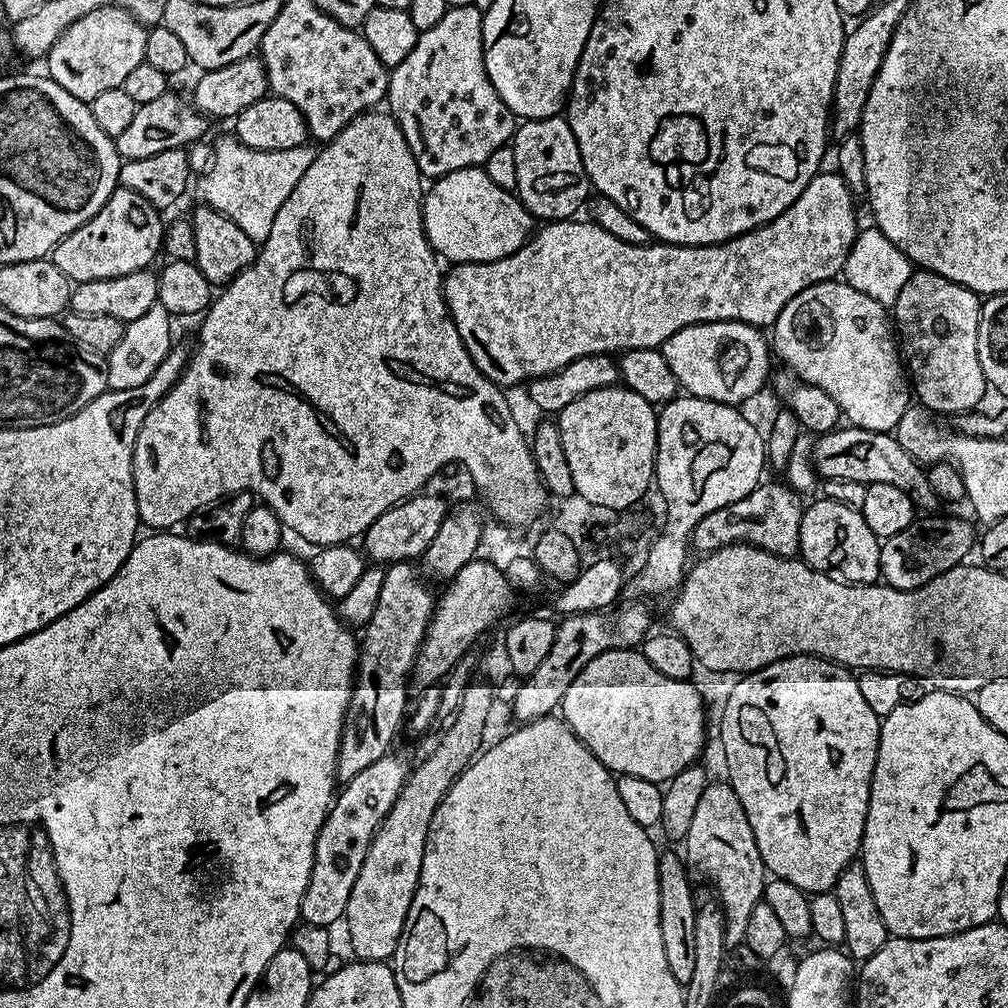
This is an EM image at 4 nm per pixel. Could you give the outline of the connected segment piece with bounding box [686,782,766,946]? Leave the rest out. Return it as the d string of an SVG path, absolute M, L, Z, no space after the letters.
M710 782L706 790L702 790L686 847L687 863L693 869L696 867L716 891L715 899L724 912L725 945L743 945L750 913L762 902L766 869L754 842L754 830L750 830L750 822L746 822L746 810L742 810L742 802L738 802L738 794L734 794L731 784Z

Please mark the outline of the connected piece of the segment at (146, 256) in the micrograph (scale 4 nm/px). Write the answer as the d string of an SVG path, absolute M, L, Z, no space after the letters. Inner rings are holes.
M117 186L102 206L102 210L98 210L98 214L94 214L94 218L90 218L82 226L78 226L78 230L74 230L66 238L62 238L62 242L58 242L58 246L52 248L50 253L52 264L58 266L58 270L62 270L62 274L66 274L69 280L76 284L91 280L109 280L118 278L122 274L143 272L151 265L148 263L155 258L156 251L161 251L164 242L166 224L164 220L160 221L160 216L162 216L161 209L146 202L146 198L142 198L142 194Z

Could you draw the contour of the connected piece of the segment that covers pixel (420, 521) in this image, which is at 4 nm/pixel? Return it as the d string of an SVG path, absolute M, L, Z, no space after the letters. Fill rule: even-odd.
M428 490L408 497L401 504L395 504L393 508L374 518L374 522L365 530L362 537L362 551L365 557L372 564L385 566L419 561L430 542L434 542L434 537L438 535L438 526L442 526L448 509L449 505L443 495L431 496Z

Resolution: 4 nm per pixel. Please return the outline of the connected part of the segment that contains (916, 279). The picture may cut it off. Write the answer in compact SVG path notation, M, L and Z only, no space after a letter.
M913 271L910 282L902 286L894 305L894 332L898 337L898 348L910 377L911 387L917 401L929 413L970 412L981 407L984 391L989 391L988 379L984 377L982 362L978 362L978 322L982 300L977 293L963 288L960 284L950 282L933 272Z

